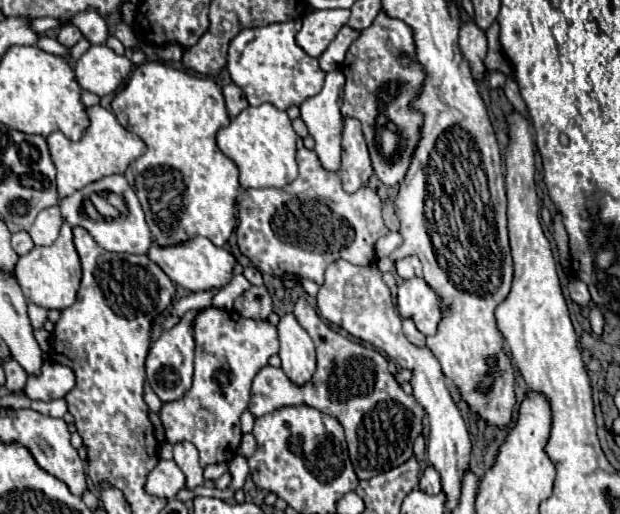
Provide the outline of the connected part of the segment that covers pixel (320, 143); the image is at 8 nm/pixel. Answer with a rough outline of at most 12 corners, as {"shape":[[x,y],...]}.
{"shape":[[341,70],[301,104],[327,170],[341,164]]}

